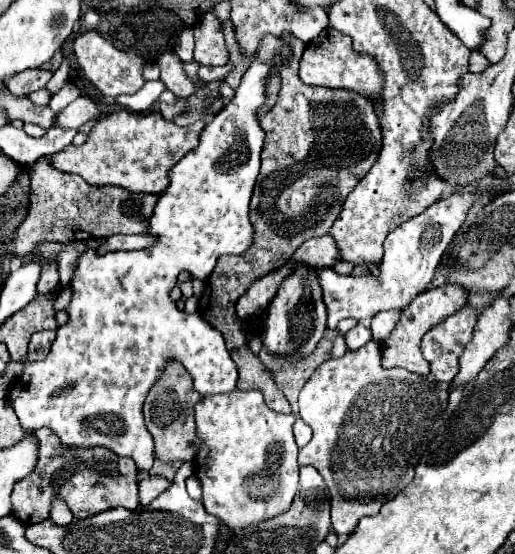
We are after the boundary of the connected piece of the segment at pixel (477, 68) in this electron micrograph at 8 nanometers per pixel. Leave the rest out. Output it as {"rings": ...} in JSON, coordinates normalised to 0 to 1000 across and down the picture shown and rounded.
{"rings":[[[917,94],[913,97],[913,130],[936,130],[948,123],[948,105],[940,105],[940,97],[932,94]]]}

